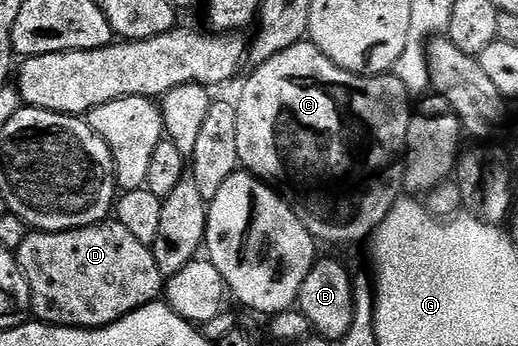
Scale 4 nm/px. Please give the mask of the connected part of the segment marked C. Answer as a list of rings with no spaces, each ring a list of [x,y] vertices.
[[[305,40],[286,48],[286,52],[278,52],[266,64],[255,67],[253,74],[244,82],[240,90],[240,99],[235,99],[234,105],[238,116],[238,156],[240,166],[247,173],[257,177],[262,182],[271,184],[281,198],[296,211],[298,220],[309,230],[317,243],[324,242],[360,242],[369,237],[386,220],[390,208],[402,194],[402,155],[405,153],[408,125],[413,118],[414,106],[408,103],[409,87],[392,72],[375,76],[351,74],[348,70],[338,68],[311,40]]]

